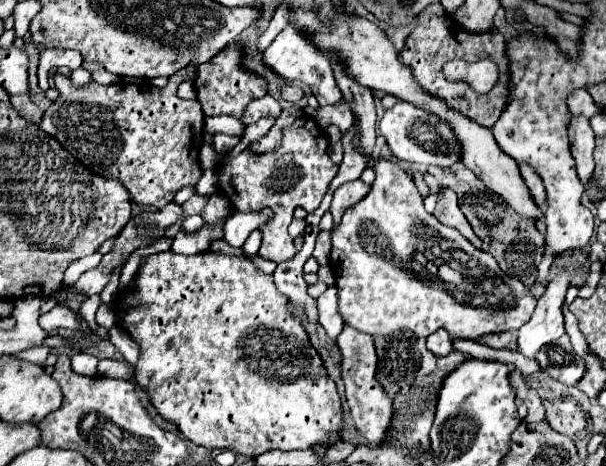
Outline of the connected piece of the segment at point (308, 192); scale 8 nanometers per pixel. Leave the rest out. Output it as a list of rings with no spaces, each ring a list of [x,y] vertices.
[[[304,116],[282,128],[282,142],[276,150],[266,154],[242,150],[238,156],[222,160],[218,166],[218,188],[238,212],[260,212],[262,208],[270,208],[274,212],[274,218],[258,228],[262,232],[260,258],[280,264],[296,254],[294,242],[290,234],[286,234],[292,212],[296,208],[304,208],[308,212],[316,210],[336,172],[338,164],[328,156],[326,134],[314,118]]]

